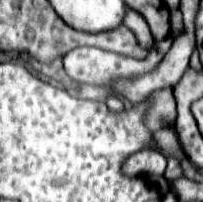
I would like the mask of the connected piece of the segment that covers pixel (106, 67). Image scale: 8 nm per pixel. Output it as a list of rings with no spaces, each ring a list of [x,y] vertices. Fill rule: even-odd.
[[[167,37],[161,43],[155,43],[151,47],[147,59],[143,59],[143,61],[135,61],[131,57],[101,51],[95,47],[77,47],[63,57],[63,65],[65,65],[65,71],[69,73],[69,77],[73,77],[75,81],[95,85],[95,81],[107,81],[117,75],[133,77],[137,73],[151,71],[153,65],[157,65],[159,59],[163,59],[163,55],[169,51],[169,47],[171,47],[171,39]]]

